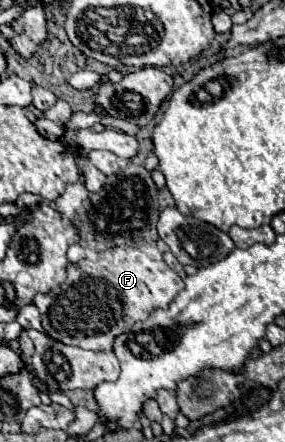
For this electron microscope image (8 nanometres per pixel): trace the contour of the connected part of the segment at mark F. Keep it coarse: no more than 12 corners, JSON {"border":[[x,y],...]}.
{"border":[[139,248],[71,264],[35,306],[51,338],[113,350],[183,280]]}

